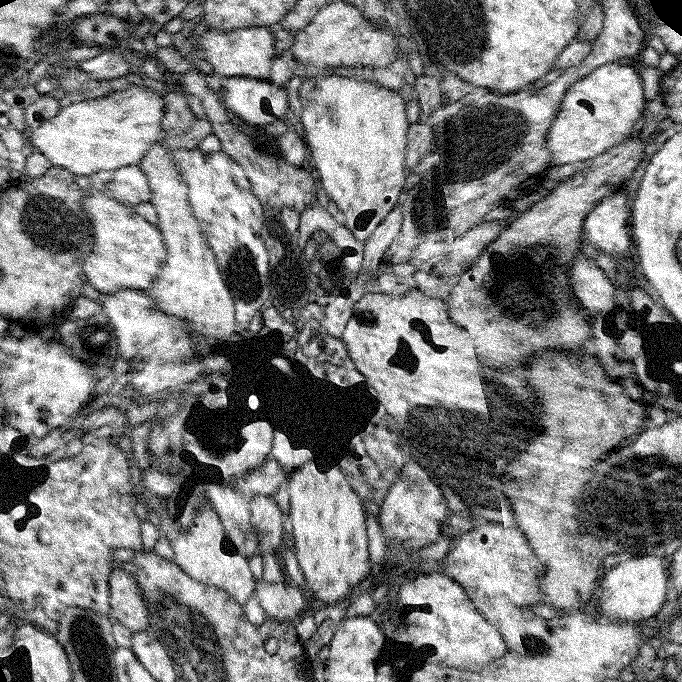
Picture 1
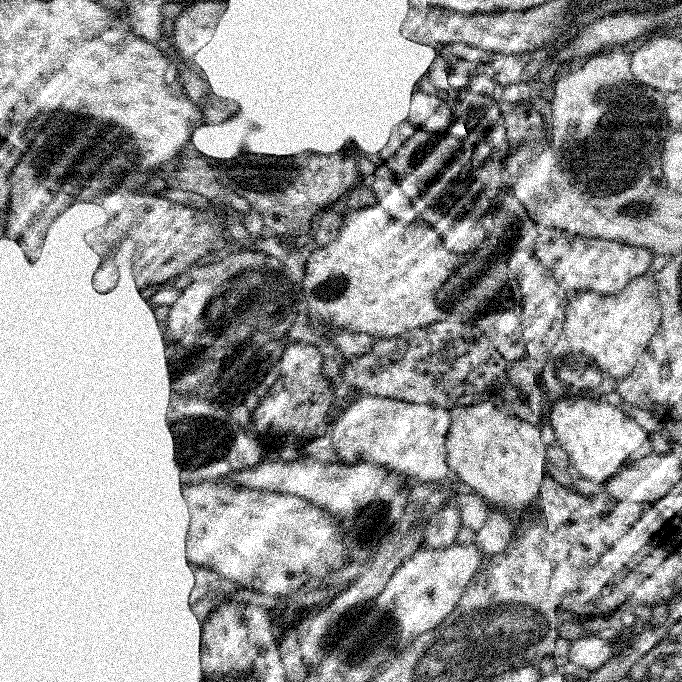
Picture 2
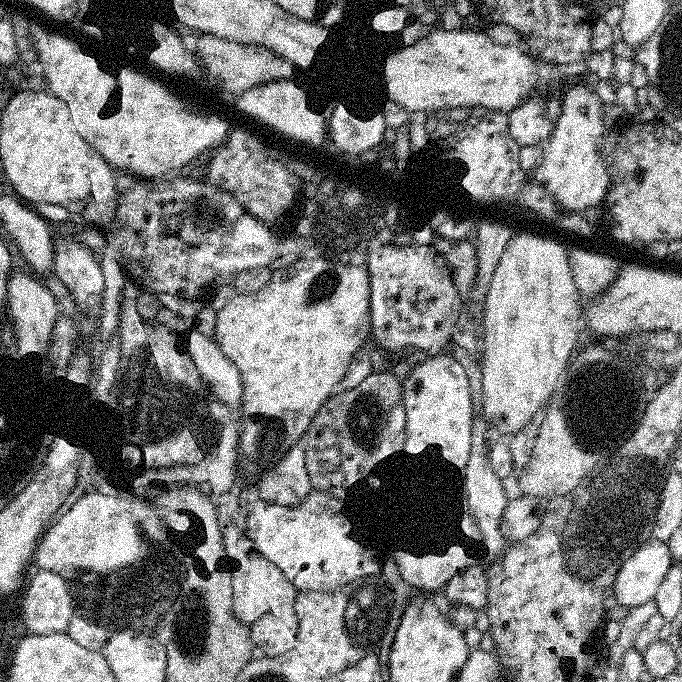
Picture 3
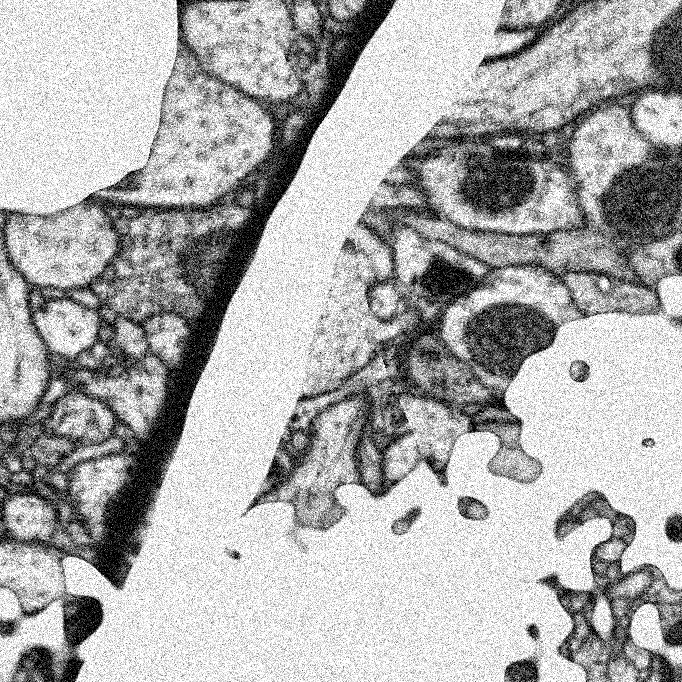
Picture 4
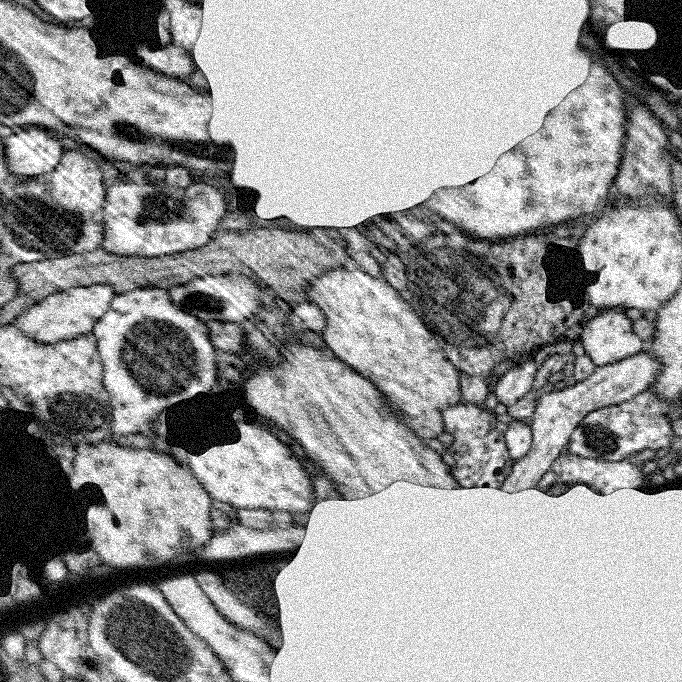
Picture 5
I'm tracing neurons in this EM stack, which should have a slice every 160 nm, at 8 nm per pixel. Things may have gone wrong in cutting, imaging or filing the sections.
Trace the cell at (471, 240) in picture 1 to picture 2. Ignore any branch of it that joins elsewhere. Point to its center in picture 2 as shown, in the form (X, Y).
(390, 196)

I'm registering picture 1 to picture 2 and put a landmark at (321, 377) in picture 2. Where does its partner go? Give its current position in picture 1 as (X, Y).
(299, 340)

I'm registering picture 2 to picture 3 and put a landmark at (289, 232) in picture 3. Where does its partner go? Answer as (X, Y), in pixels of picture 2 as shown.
(276, 250)

